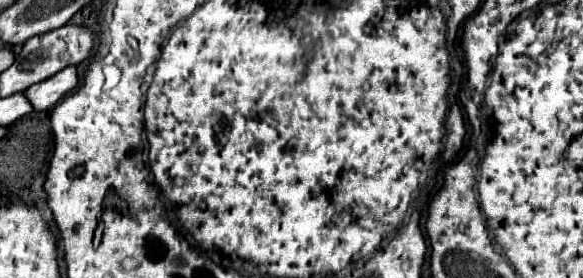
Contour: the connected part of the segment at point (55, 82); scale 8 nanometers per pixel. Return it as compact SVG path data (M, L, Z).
M68 66L62 72L54 74L52 78L30 86L24 94L32 102L34 110L48 110L76 86L78 86L78 70L76 66Z

